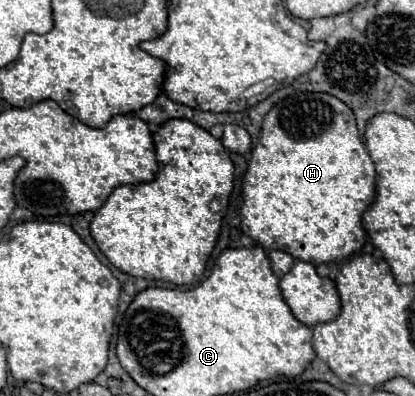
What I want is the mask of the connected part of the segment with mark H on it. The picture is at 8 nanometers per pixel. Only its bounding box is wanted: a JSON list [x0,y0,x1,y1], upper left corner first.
[240,94,376,266]

